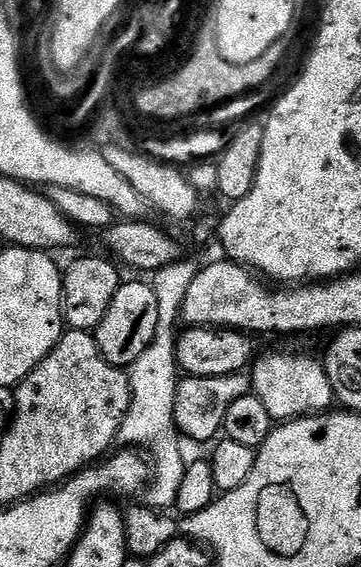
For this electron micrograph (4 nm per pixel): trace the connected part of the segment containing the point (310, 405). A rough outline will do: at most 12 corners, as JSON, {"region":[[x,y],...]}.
{"region":[[254,358],[253,393],[275,423],[326,413],[336,400],[323,362]]}

